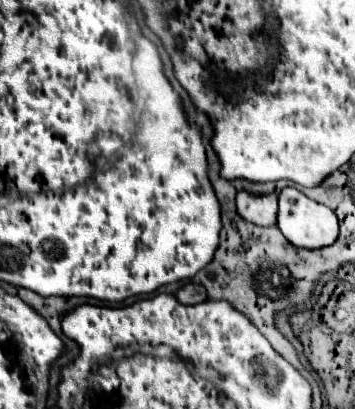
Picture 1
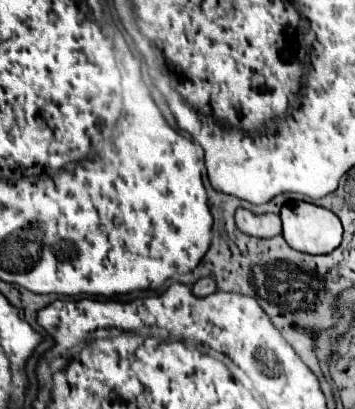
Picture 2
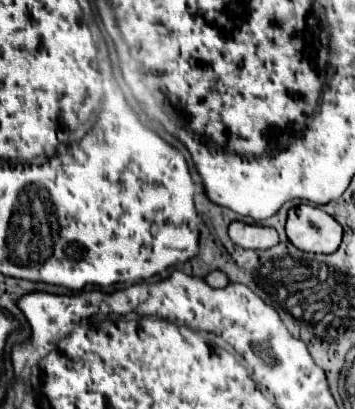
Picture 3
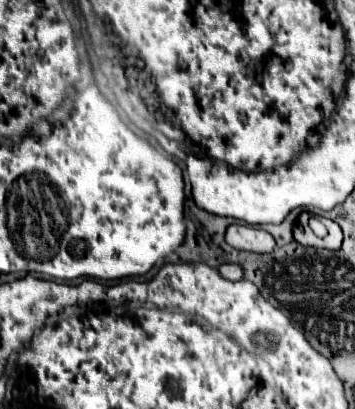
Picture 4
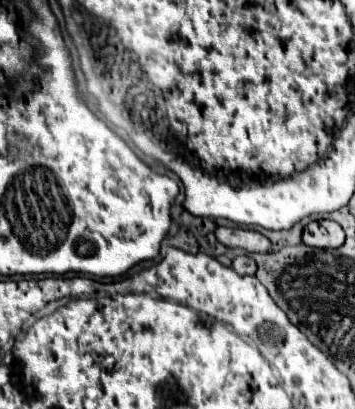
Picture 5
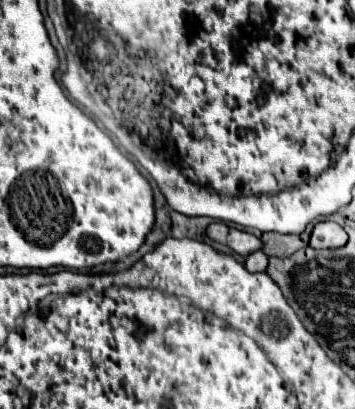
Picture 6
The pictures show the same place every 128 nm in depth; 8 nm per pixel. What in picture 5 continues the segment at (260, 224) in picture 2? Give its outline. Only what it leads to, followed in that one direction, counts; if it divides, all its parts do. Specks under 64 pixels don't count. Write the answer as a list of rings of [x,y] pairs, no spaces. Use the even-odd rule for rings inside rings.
[[[220,226],[216,230],[216,238],[224,246],[242,248],[246,252],[270,252],[270,246],[272,246],[272,242],[264,234],[254,232],[254,230],[244,230],[244,228]]]

